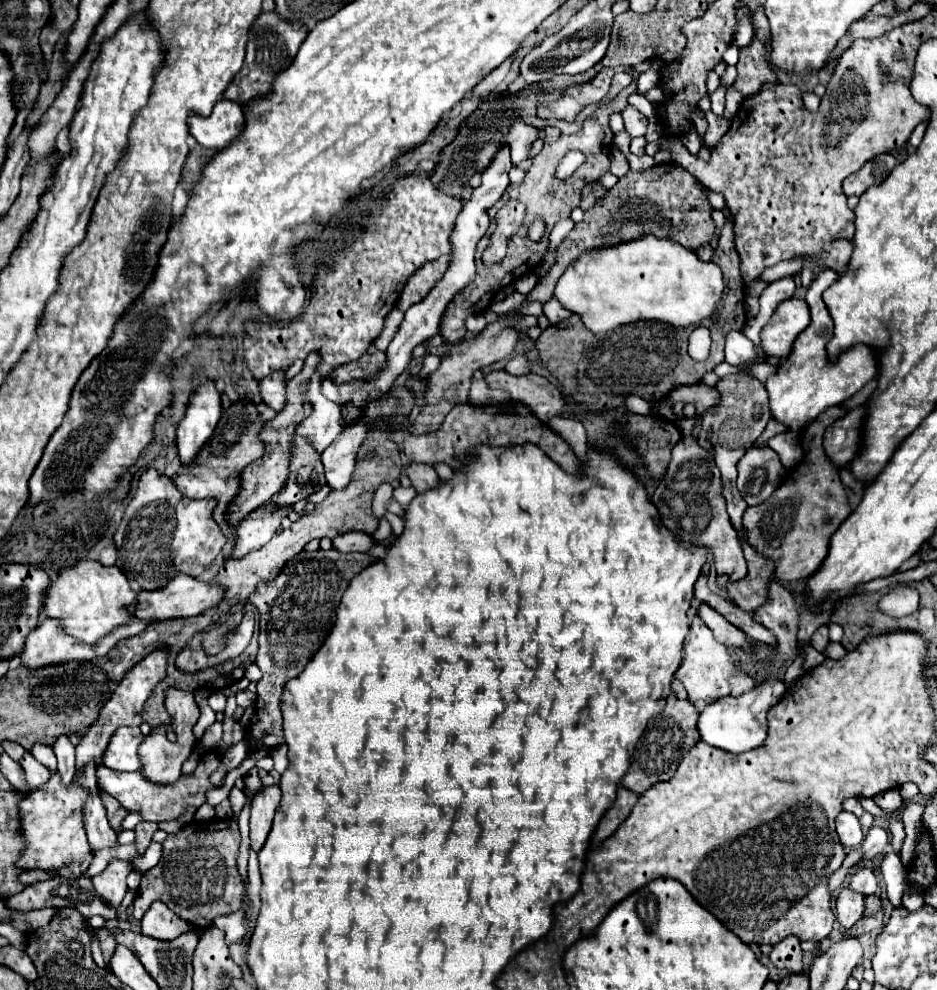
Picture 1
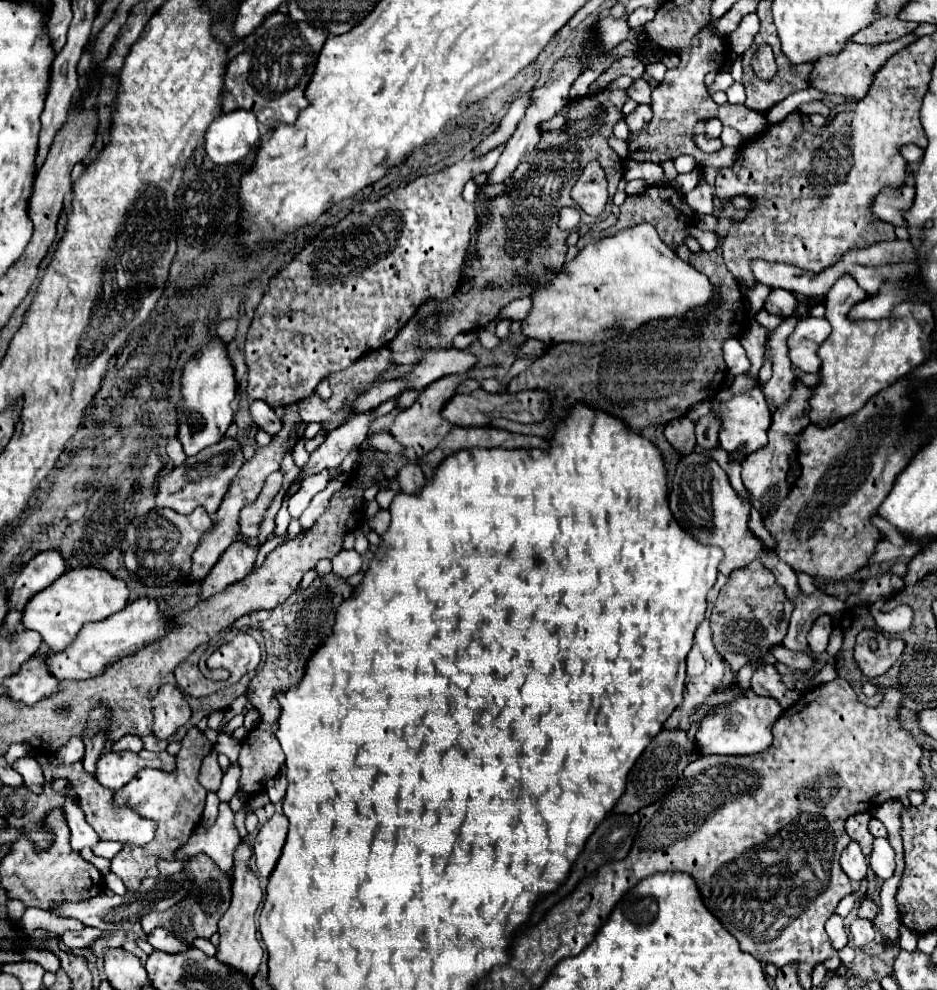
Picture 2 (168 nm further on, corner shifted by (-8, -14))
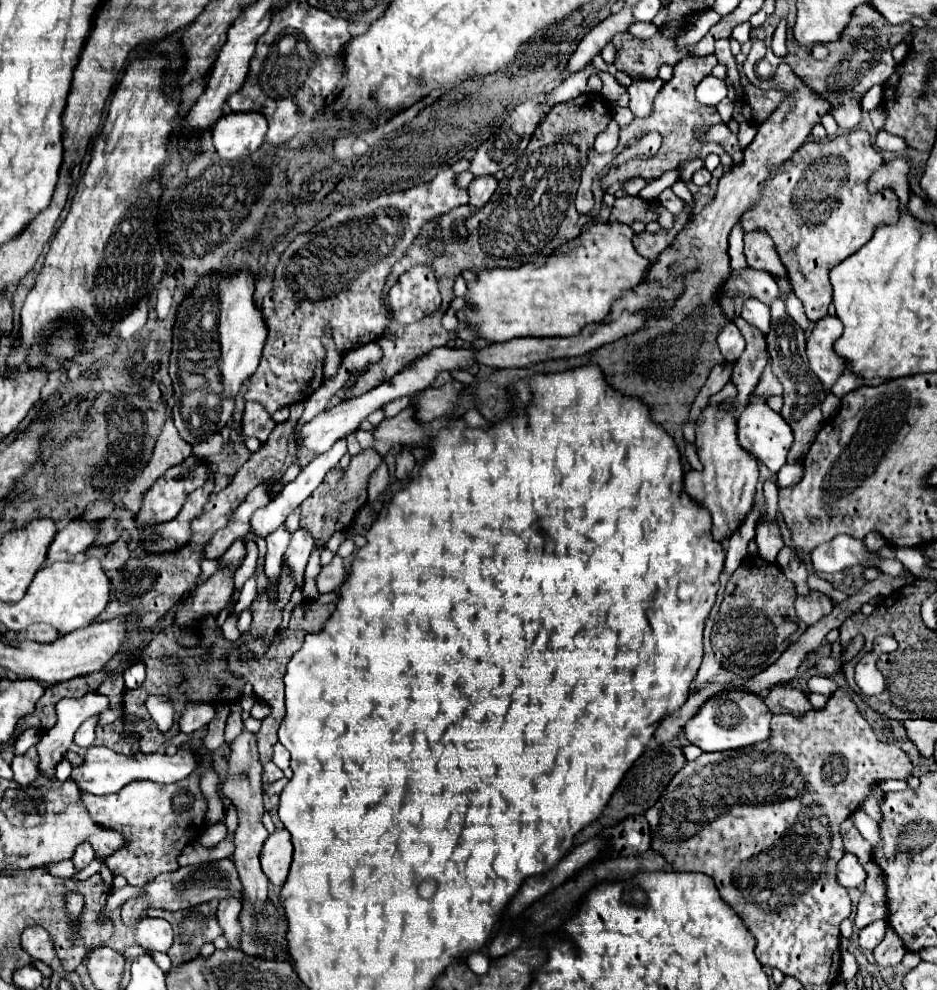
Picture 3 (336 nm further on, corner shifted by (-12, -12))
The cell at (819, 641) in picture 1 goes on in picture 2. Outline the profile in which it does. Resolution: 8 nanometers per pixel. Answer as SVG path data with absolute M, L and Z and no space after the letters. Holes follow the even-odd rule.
M821 615L813 621L811 625L811 631L807 635L807 641L809 641L809 649L819 655L825 651L827 647L827 641L829 641L829 635L831 635L831 617L829 615Z

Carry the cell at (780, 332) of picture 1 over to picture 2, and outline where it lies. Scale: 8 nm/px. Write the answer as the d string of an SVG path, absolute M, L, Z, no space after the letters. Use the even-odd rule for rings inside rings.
M805 317L797 323L793 335L789 337L789 357L795 367L805 373L819 373L821 359L817 359L819 345L829 337L831 327L827 319Z

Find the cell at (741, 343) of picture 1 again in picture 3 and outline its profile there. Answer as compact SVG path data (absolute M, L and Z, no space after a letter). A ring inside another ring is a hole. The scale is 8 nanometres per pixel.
M729 323L729 325L725 325L725 329L721 329L721 333L717 337L717 345L719 345L725 361L735 363L737 357L741 357L743 349L745 349L745 341L743 341L739 329L735 327L735 323Z

